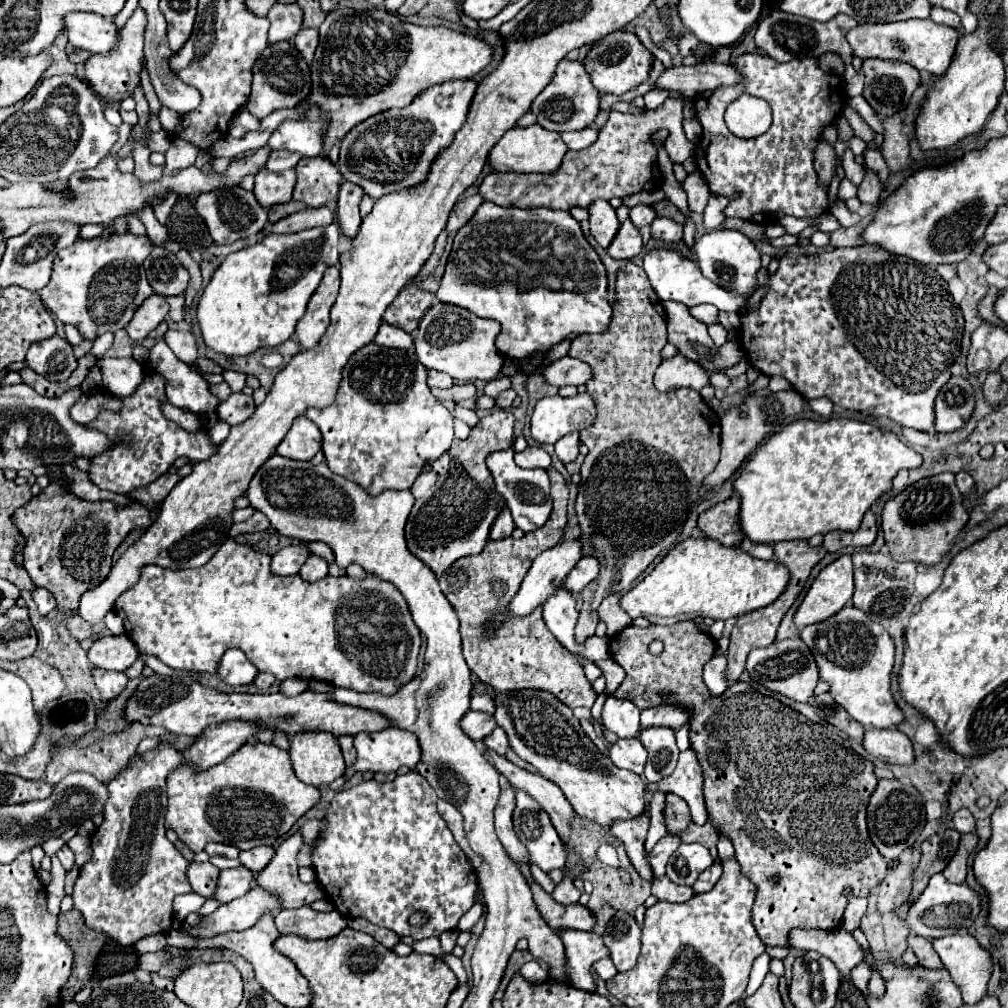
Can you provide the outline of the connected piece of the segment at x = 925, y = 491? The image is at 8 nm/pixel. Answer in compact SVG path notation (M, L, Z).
M942 472L908 486L898 496L890 498L882 510L882 532L890 556L898 562L936 564L950 550L950 544L968 522L962 494L954 482L954 474Z

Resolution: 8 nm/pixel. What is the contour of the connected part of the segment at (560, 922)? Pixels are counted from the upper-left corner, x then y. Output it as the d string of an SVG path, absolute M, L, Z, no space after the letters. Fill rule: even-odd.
M530 866L520 868L522 874L526 876L532 894L534 894L534 902L538 906L538 910L542 912L542 918L550 924L550 928L554 928L556 932L562 928L578 928L578 930L592 930L596 924L596 916L592 914L592 910L579 902L564 906L559 904L550 897L548 892L544 892L530 876Z

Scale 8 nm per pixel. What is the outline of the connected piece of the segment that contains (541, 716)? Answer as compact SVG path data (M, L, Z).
M526 688L496 692L494 702L494 720L508 734L510 748L544 778L552 780L582 820L608 826L614 820L636 818L646 810L648 800L644 780L630 770L616 768L608 756L600 754L594 742L584 734L572 710L554 694Z

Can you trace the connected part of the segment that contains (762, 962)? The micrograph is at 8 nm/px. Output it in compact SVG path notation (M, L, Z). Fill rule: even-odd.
M766 952L754 960L754 966L752 966L752 972L750 972L750 980L748 980L748 988L746 988L746 996L752 996L760 988L764 976L768 972L768 962L770 962L770 956Z

